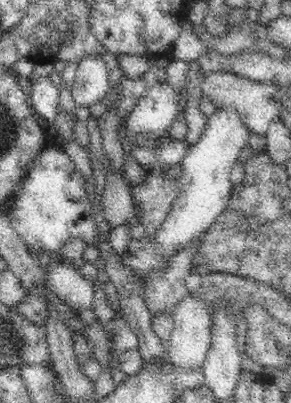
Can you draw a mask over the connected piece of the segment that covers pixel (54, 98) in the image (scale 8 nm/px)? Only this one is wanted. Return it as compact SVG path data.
M39 77L32 83L31 92L28 95L29 103L34 113L53 123L59 110L60 87L54 85L49 77Z

